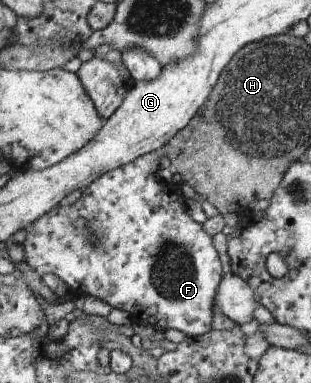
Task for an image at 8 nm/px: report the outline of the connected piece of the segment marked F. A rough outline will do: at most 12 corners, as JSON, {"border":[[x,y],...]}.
{"border":[[157,152],[28,230],[24,260],[159,333],[215,327],[213,235]]}

